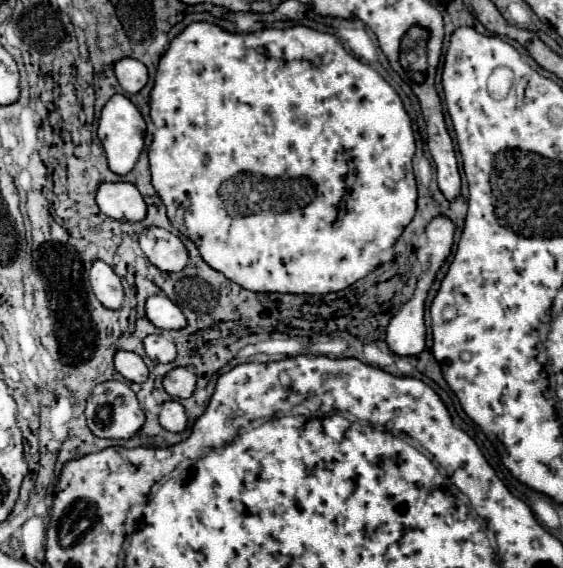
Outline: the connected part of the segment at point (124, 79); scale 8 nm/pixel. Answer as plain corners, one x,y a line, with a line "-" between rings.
124,57
114,63
114,75
120,83
120,87
128,93
138,93
146,81
148,81
148,71
146,67
132,57

